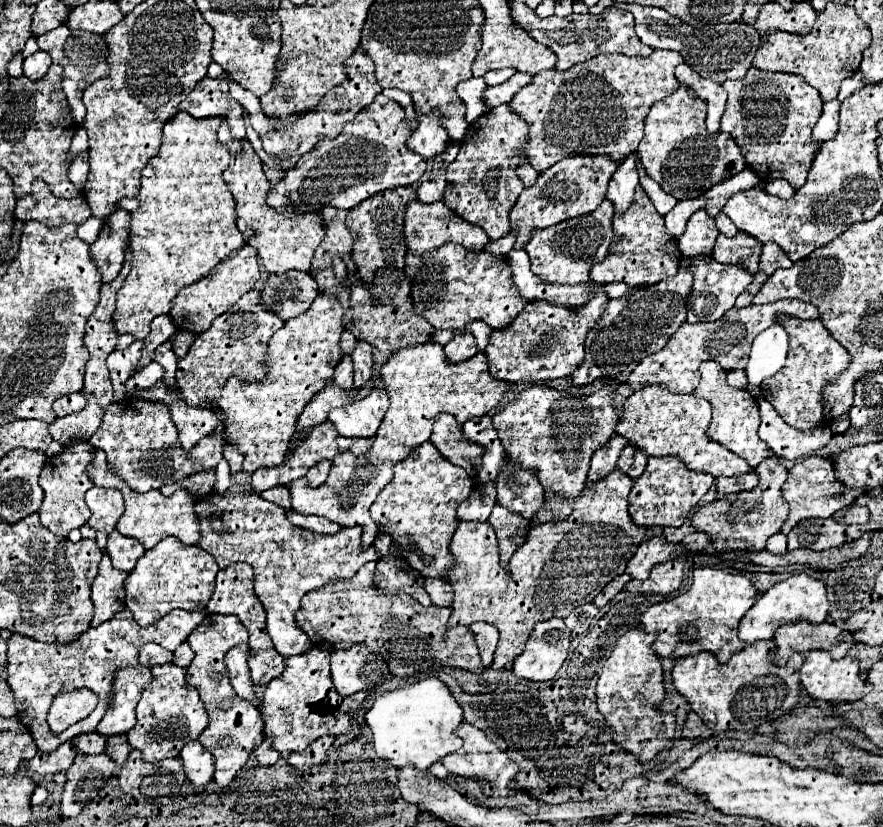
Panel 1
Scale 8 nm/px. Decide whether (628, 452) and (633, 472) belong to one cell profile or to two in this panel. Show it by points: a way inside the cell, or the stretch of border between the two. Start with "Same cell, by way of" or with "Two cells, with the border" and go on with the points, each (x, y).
Two cells, with the border (626, 473), (628, 471), (628, 468), (630, 468), (630, 466), (632, 465), (633, 457), (637, 449)

